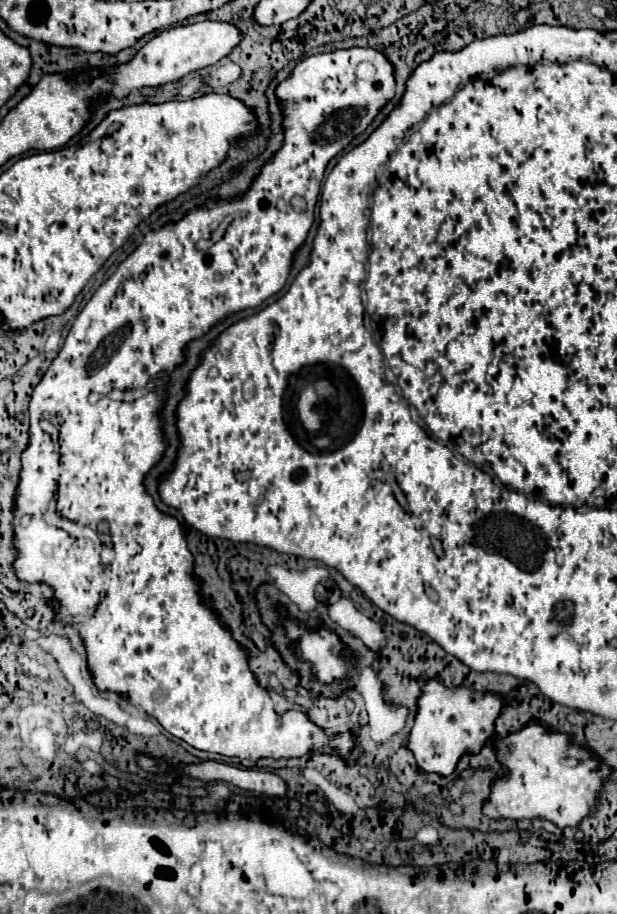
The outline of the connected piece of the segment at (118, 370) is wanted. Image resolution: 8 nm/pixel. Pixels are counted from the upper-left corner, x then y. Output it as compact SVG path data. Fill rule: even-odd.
M273 156L265 166L267 184L251 184L241 200L209 202L207 210L191 210L177 224L167 224L157 232L149 232L143 244L117 266L115 274L101 284L75 318L61 352L31 394L29 444L21 454L21 474L11 510L17 550L13 562L15 576L29 584L43 582L51 586L53 596L49 606L55 608L61 624L71 624L79 632L97 690L111 690L125 696L153 716L169 734L197 750L251 762L259 758L301 758L315 750L347 760L355 748L357 736L351 730L329 734L311 722L305 712L287 710L277 714L269 690L263 688L249 670L249 650L233 640L231 628L223 626L219 614L211 606L211 598L199 594L199 580L193 572L195 558L187 548L181 524L177 518L157 510L143 484L147 472L167 450L161 418L165 400L148 391L165 387L163 377L166 374L159 372L173 370L173 366L185 358L185 346L191 340L205 336L211 326L221 324L231 314L257 308L283 290L293 266L293 256L305 244L311 230L313 210L331 158L333 156ZM293 196L305 196L305 200L309 200L309 210L305 214L297 214L289 206ZM219 228L223 230L221 238L217 238ZM43 412L53 414L59 426L61 450L57 454L51 436L39 426ZM55 468L59 468L59 480L51 476ZM53 490L61 514L75 520L79 526L97 528L101 520L109 522L109 534L115 548L113 564L105 566L101 562L101 550L71 550L71 534L45 524L43 512Z

